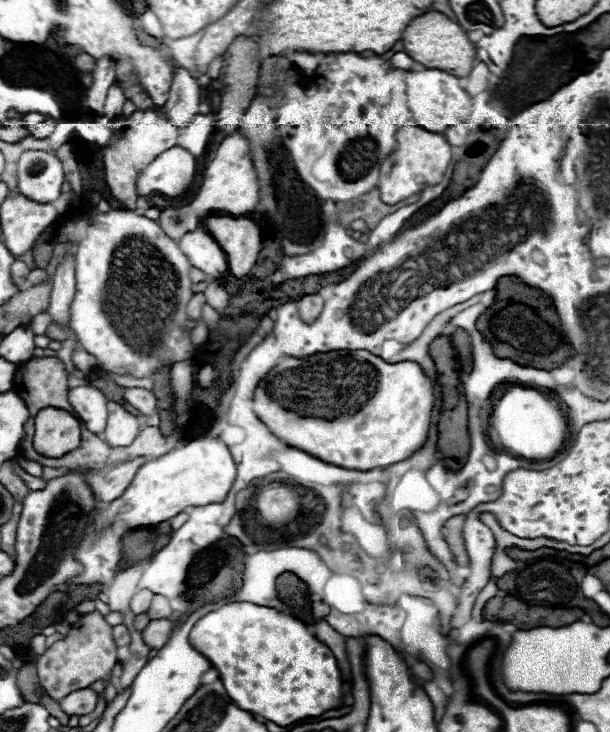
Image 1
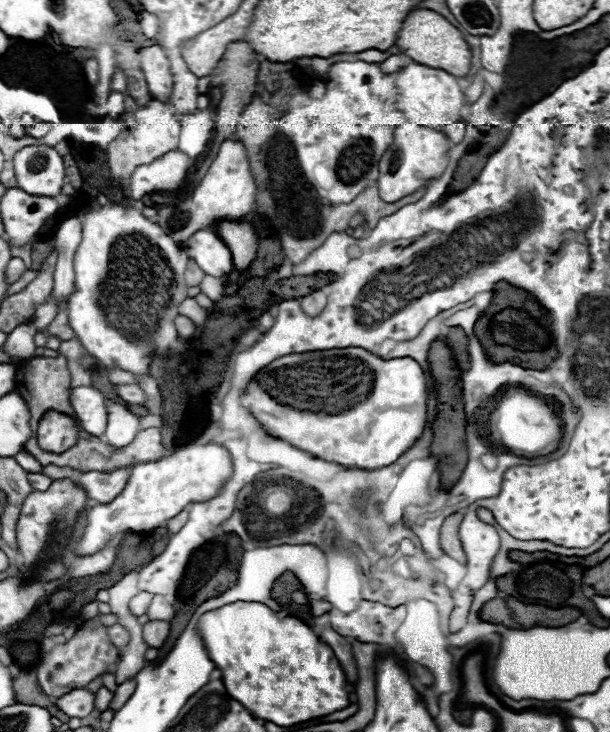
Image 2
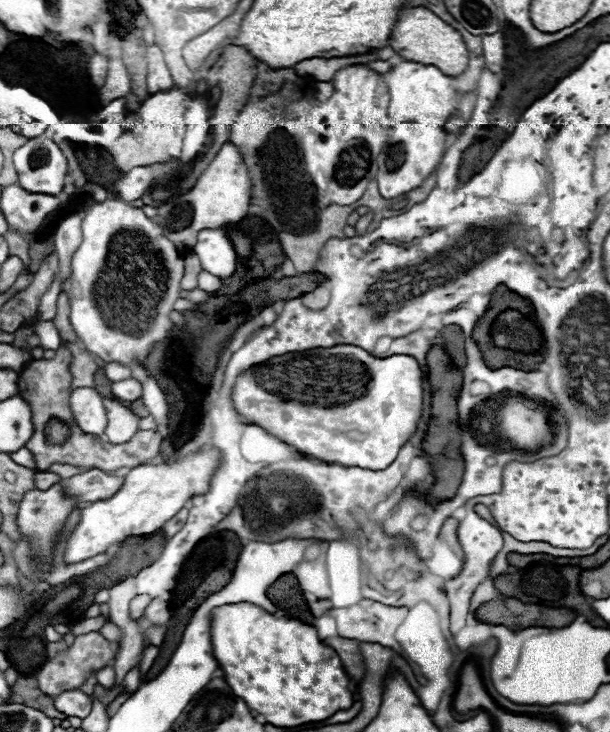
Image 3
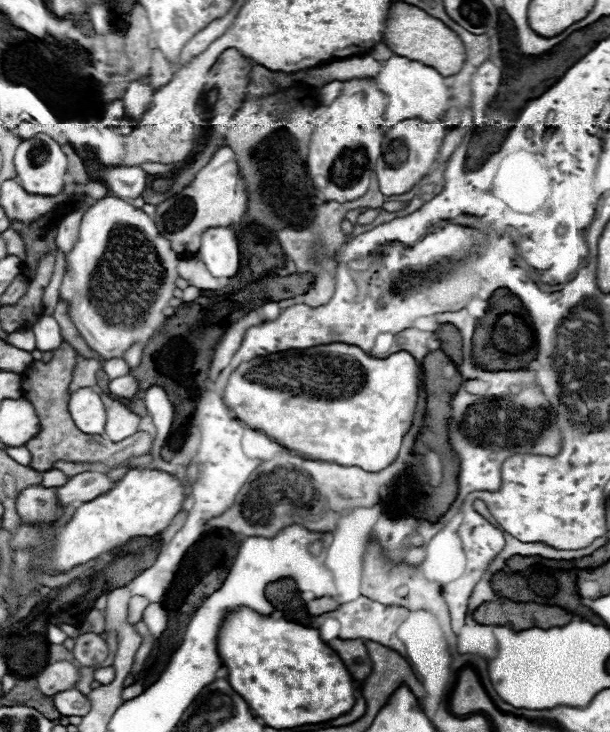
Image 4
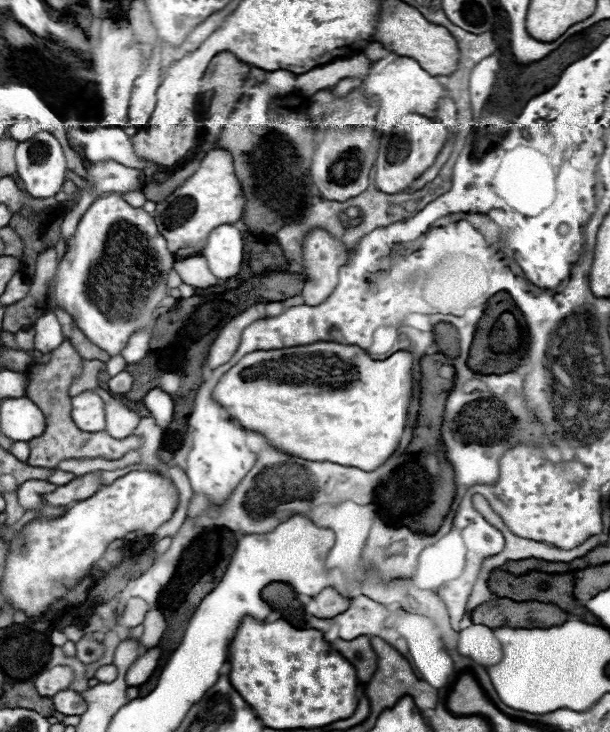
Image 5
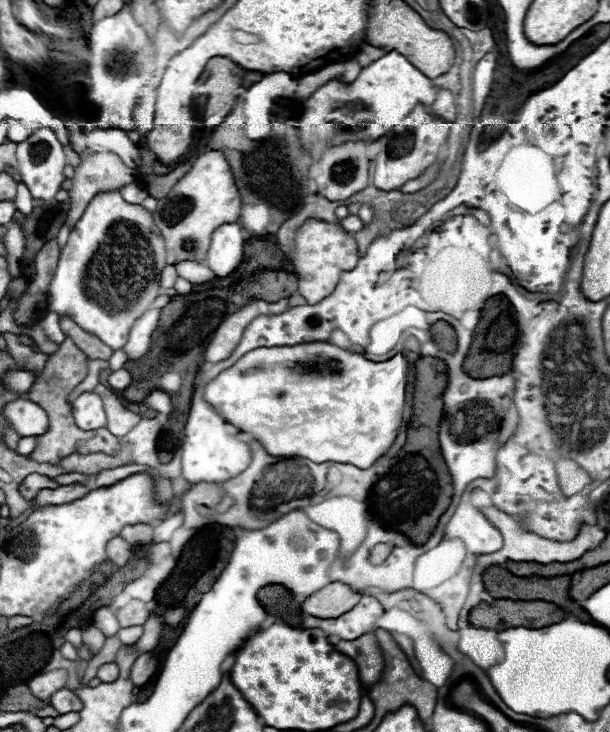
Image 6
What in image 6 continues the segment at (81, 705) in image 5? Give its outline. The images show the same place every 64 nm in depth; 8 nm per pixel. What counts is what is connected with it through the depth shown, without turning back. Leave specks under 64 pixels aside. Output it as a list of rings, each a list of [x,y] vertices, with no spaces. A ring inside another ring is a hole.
[[[62,688],[62,690],[58,690],[52,698],[50,698],[50,704],[54,706],[54,710],[58,712],[58,714],[68,714],[68,712],[78,712],[80,708],[82,708],[82,702],[80,702],[80,698],[72,692],[72,690],[68,690],[68,688]]]

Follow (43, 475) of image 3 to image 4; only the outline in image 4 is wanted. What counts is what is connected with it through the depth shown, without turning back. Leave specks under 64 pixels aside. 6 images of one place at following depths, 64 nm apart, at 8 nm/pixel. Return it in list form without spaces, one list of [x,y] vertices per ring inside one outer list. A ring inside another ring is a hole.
[[[48,470],[44,476],[42,476],[42,486],[62,486],[62,484],[66,484],[66,480],[68,480],[68,476],[64,474],[64,472],[60,472],[60,470]]]

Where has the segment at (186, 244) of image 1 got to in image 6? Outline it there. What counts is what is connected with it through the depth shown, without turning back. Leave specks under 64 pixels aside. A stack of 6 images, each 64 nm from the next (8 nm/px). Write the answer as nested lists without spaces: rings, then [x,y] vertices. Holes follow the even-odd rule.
[[[238,222],[222,224],[214,230],[208,248],[208,268],[216,276],[228,276],[242,262],[244,234]]]

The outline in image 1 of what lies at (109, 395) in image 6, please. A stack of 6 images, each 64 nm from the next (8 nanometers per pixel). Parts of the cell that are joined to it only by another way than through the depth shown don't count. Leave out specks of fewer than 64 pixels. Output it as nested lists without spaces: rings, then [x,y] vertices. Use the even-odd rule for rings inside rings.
[[[108,402],[108,424],[104,430],[104,440],[112,448],[130,446],[140,432],[140,422],[136,416],[126,412],[120,404]]]

